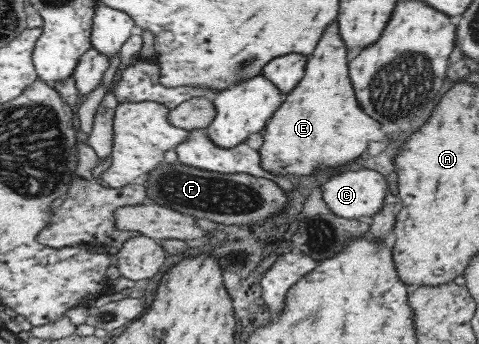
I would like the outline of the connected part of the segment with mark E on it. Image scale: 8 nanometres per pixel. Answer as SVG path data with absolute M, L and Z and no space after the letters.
M331 23L331 27L325 27L325 31L321 34L313 51L306 56L303 77L289 93L283 95L278 109L262 129L263 142L259 146L258 153L259 167L263 171L273 173L273 175L309 175L315 169L319 169L319 165L323 165L327 169L343 167L343 165L351 163L353 159L361 157L363 151L367 149L369 141L383 142L390 136L385 130L381 130L378 122L369 119L359 109L348 76L349 57L347 47L339 37L337 23Z

